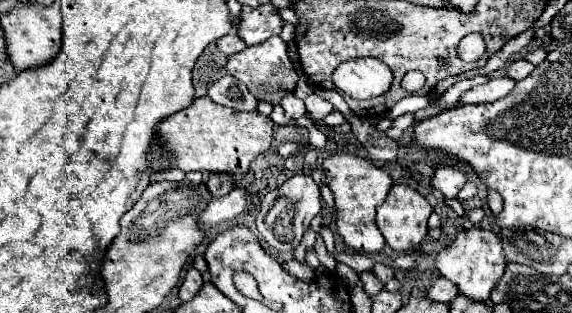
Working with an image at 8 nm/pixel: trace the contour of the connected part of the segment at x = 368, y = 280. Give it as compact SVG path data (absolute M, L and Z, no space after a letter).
M363 272L363 288L369 296L373 296L383 288L383 282L379 282L371 272Z

